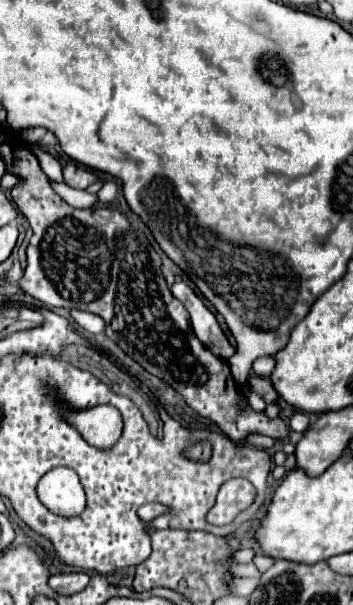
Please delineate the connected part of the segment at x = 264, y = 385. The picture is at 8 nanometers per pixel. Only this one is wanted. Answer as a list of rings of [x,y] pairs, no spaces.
[[[251,373],[251,377],[249,377],[249,387],[251,387],[253,391],[257,391],[257,393],[265,399],[265,403],[273,403],[275,399],[279,399],[279,397],[277,397],[277,391],[275,391],[273,385],[271,385],[271,381],[265,379],[265,377],[257,377],[255,373]]]

